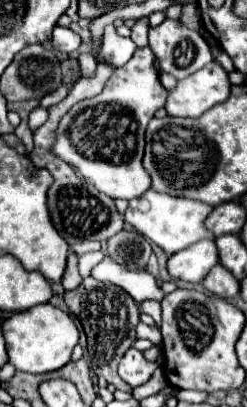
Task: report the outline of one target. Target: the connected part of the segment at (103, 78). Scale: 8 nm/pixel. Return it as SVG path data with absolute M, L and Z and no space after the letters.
M98 63L98 69L94 71L92 77L82 77L74 87L72 91L68 93L66 99L62 99L60 103L48 107L48 121L34 131L34 151L30 155L32 163L36 167L44 167L52 173L54 177L54 183L50 185L48 189L48 211L50 211L50 219L56 227L56 231L66 239L68 245L74 245L76 241L82 241L82 239L92 239L92 241L106 241L108 237L112 237L114 233L118 233L122 227L124 227L124 221L120 219L116 207L114 207L114 201L110 197L106 197L104 193L100 193L96 187L92 187L90 183L84 183L80 177L76 177L76 173L72 171L72 167L58 159L56 155L52 157L50 153L50 145L52 145L52 139L54 139L54 129L60 121L60 117L76 103L76 101L82 101L82 99L88 99L88 97L94 97L102 91L104 83L108 81L108 77L114 73L116 67L108 65L108 63Z

